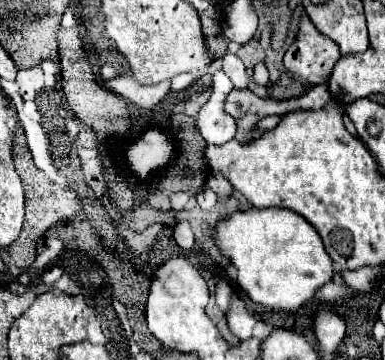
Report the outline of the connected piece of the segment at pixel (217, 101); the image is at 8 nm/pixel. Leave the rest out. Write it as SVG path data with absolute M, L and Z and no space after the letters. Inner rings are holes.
M215 71L211 89L213 89L213 93L211 93L209 101L199 109L195 127L197 127L197 133L205 141L209 141L213 145L221 145L221 143L233 139L233 135L235 135L235 121L223 109L225 99L227 99L229 91L233 89L233 83L229 81L229 77L223 77L223 71Z

